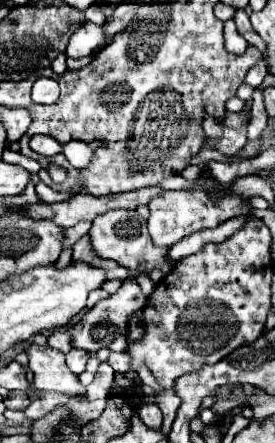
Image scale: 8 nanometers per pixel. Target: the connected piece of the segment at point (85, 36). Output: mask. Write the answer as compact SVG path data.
M82 24L74 36L70 38L70 44L66 48L66 56L70 58L82 58L82 56L88 56L90 52L94 52L100 44L104 42L104 32L102 32L102 26L96 26L96 24Z

